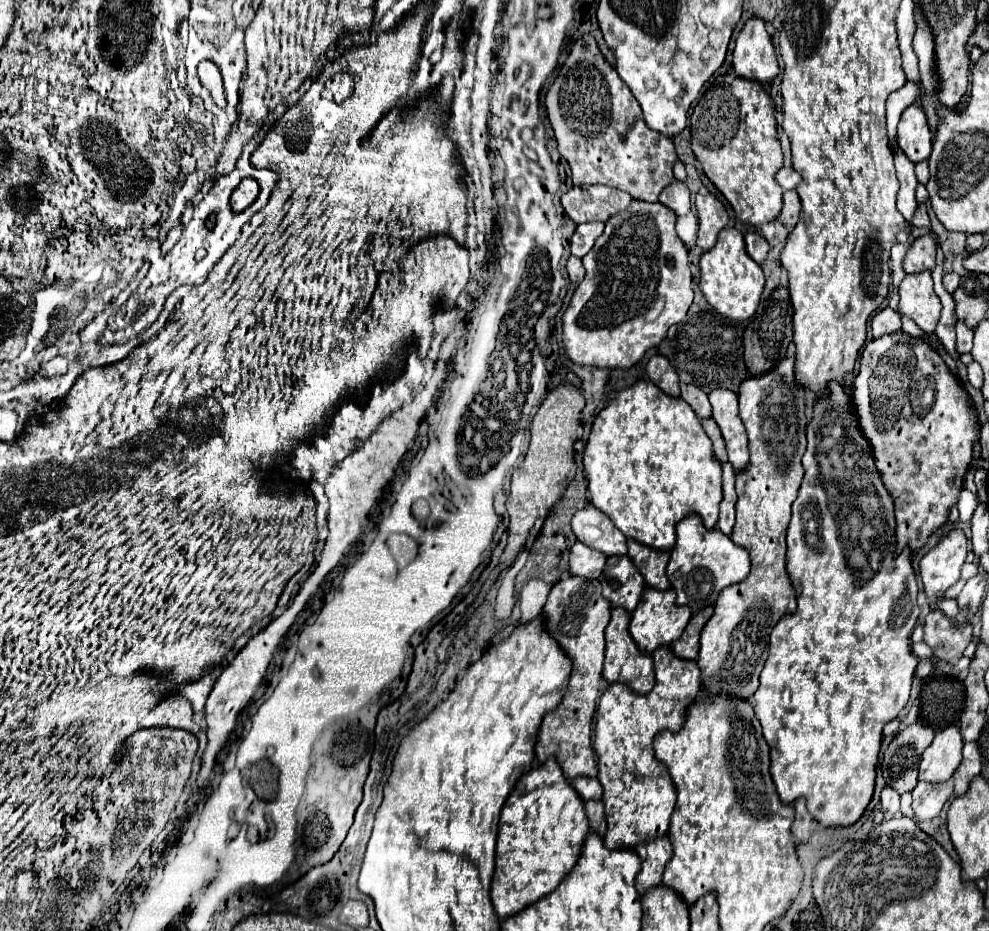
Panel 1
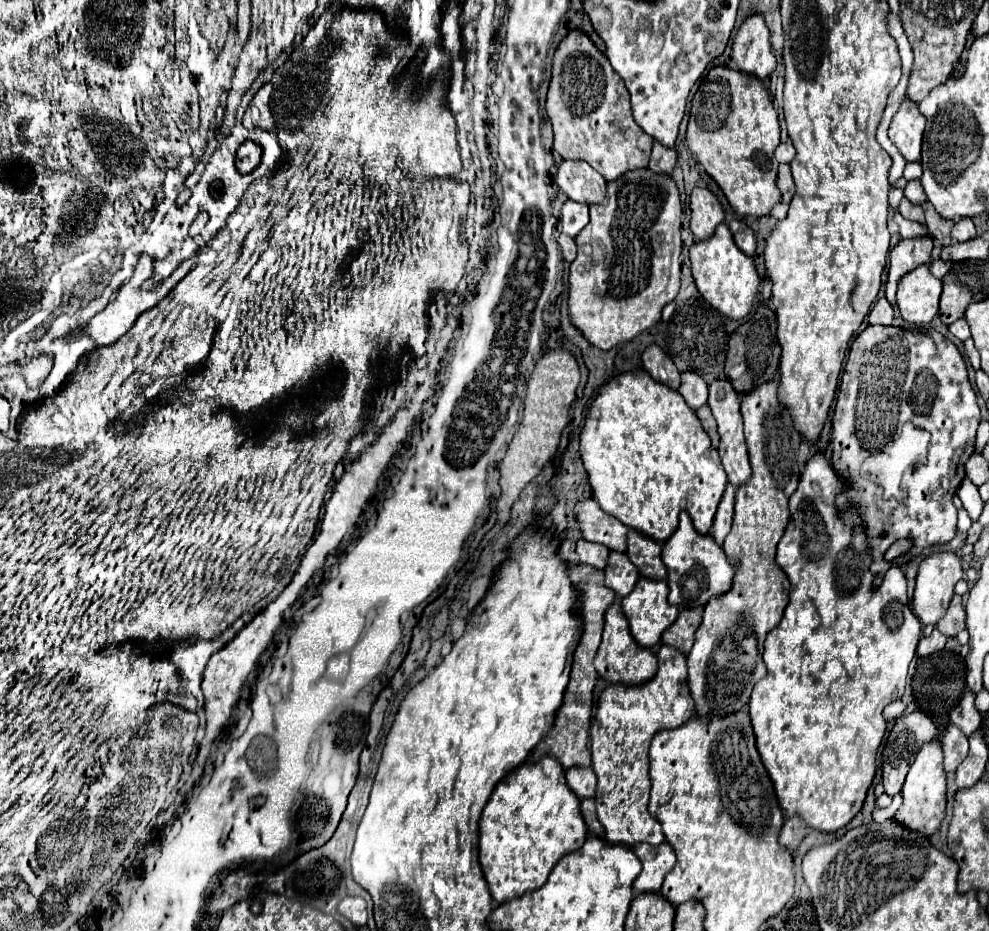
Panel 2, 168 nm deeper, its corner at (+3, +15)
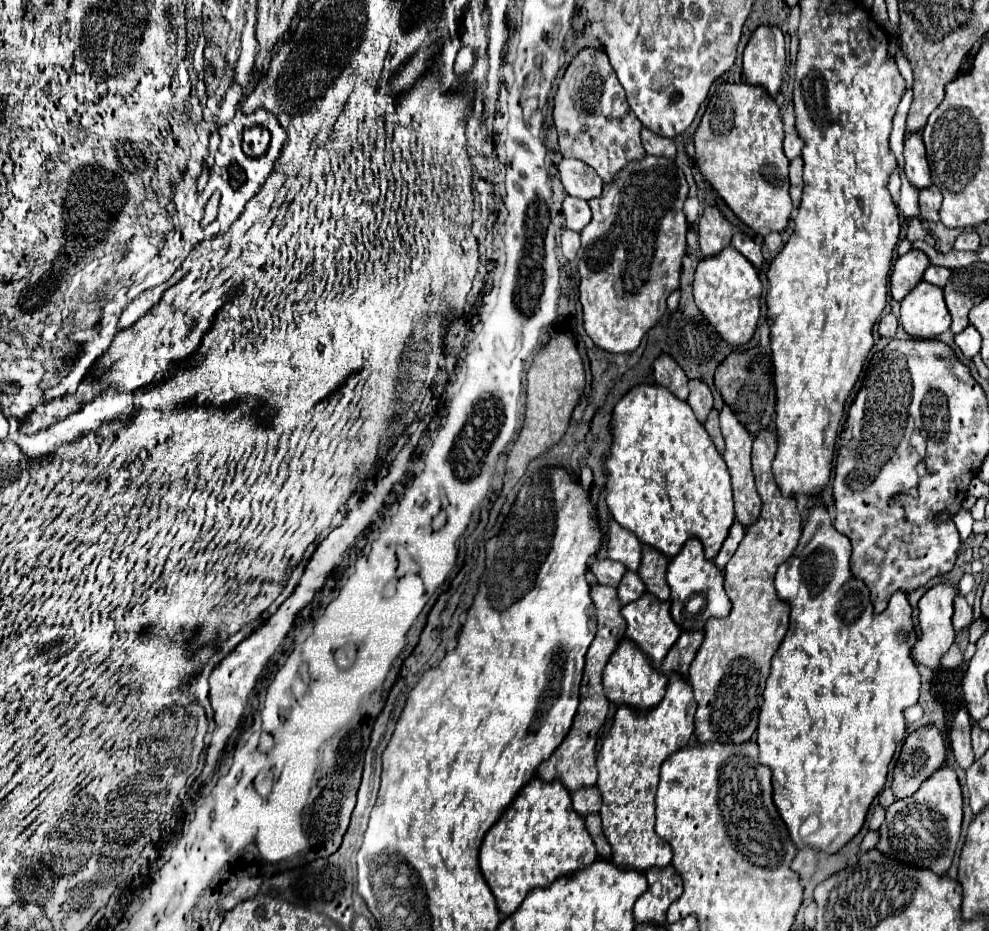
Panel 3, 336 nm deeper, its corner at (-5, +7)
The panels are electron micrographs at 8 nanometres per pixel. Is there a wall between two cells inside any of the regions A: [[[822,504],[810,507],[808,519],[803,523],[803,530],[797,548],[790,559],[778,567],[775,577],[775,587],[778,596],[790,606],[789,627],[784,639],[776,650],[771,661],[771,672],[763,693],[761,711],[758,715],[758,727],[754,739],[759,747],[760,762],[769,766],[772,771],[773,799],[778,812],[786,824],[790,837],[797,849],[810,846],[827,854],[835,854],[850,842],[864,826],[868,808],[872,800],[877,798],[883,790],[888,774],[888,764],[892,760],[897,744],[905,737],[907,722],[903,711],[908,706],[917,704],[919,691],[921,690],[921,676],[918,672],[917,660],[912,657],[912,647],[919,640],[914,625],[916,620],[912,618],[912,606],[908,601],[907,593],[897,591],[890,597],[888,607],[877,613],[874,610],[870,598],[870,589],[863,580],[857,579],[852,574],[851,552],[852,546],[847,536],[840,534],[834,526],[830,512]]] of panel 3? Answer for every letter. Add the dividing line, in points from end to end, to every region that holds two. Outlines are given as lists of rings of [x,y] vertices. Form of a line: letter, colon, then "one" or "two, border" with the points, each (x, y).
A: one

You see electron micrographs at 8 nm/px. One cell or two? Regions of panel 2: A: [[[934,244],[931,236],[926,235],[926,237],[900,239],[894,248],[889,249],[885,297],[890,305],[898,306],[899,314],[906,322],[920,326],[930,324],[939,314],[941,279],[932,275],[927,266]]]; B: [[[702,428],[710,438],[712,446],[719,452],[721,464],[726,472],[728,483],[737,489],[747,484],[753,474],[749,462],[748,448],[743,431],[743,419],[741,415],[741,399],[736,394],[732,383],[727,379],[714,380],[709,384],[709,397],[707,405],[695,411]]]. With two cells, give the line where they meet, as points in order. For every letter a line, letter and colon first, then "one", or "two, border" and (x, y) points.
A: two, border (926, 265), (917, 265), (898, 281), (894, 296), (895, 303)
B: two, border (707, 404), (716, 424), (718, 435), (717, 448)

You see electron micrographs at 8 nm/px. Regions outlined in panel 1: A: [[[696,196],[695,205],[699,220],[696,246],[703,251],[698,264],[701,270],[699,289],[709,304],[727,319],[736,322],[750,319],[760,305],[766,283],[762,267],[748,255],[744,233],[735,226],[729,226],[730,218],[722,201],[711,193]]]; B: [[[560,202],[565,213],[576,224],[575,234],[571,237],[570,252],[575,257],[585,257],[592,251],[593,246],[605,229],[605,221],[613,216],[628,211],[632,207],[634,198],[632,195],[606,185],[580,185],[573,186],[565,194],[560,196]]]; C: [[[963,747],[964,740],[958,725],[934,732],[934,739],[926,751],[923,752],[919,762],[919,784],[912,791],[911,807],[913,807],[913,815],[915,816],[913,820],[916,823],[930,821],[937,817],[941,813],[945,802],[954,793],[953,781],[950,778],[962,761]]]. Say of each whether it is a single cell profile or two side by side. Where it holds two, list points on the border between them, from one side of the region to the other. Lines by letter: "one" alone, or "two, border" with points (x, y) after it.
A: two, border (728, 225), (718, 234), (713, 246), (703, 252)
B: two, border (604, 221), (583, 222), (576, 225)
C: two, border (949, 780), (940, 783), (919, 783)

